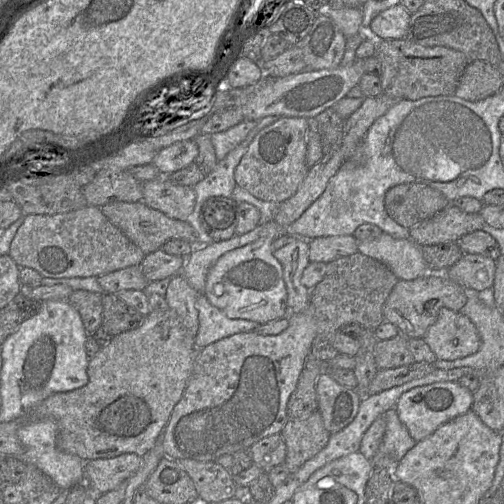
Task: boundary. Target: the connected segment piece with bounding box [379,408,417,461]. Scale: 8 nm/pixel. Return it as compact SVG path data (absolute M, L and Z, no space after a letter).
M394 408L386 411L383 416L386 421L386 430L379 446L379 452L399 461L417 442L400 422Z

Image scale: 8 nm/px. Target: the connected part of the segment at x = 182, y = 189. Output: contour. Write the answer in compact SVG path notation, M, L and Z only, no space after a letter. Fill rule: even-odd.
M162 174L144 182L142 193L142 201L147 206L173 219L188 221L194 210L196 195L193 187L177 184Z

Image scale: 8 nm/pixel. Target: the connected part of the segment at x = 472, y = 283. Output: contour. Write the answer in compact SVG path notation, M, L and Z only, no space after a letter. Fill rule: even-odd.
M464 253L459 261L446 270L448 278L464 289L481 291L492 288L496 259L479 254Z

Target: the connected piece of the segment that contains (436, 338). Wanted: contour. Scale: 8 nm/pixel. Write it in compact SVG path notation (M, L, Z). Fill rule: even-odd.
M448 308L440 309L436 322L428 328L423 340L438 360L445 361L470 356L481 346L480 335L470 319Z

